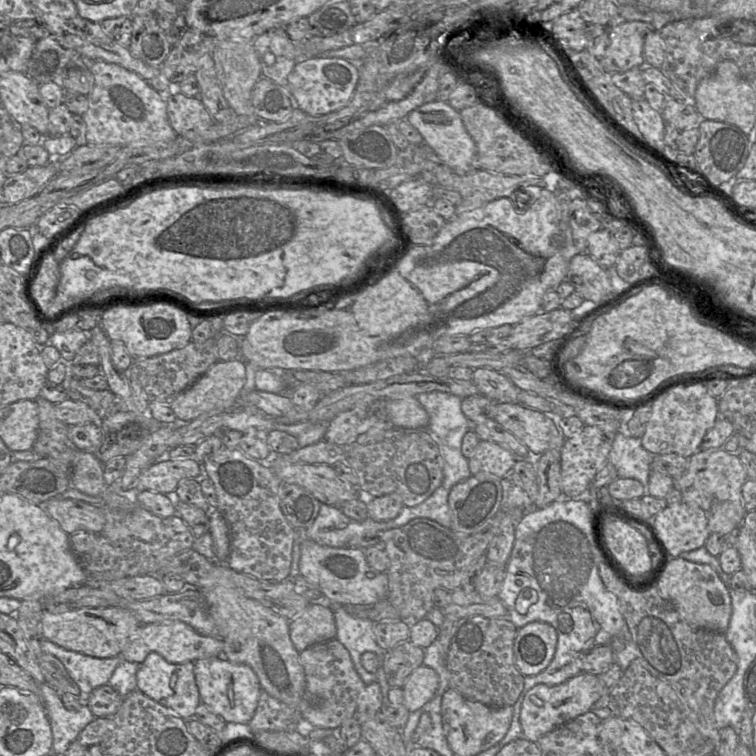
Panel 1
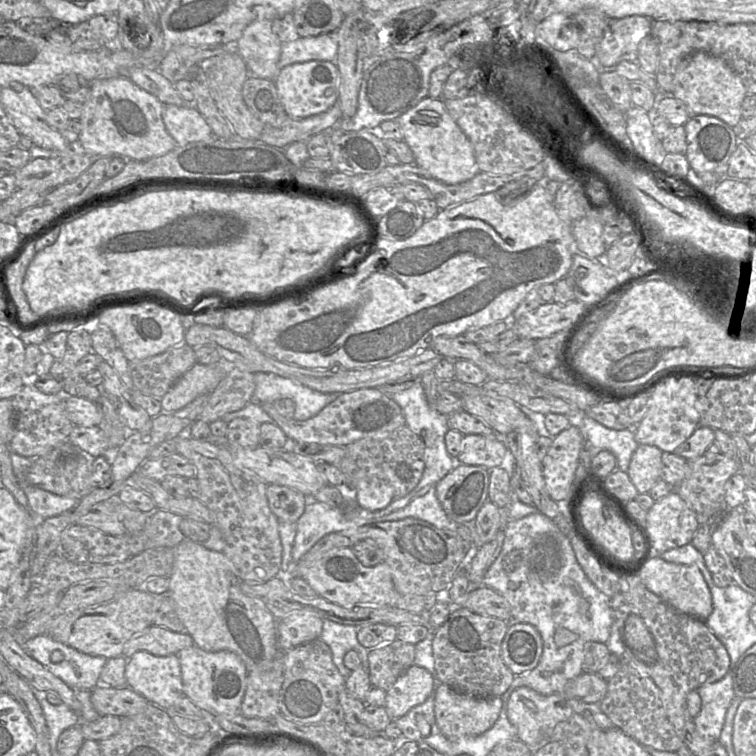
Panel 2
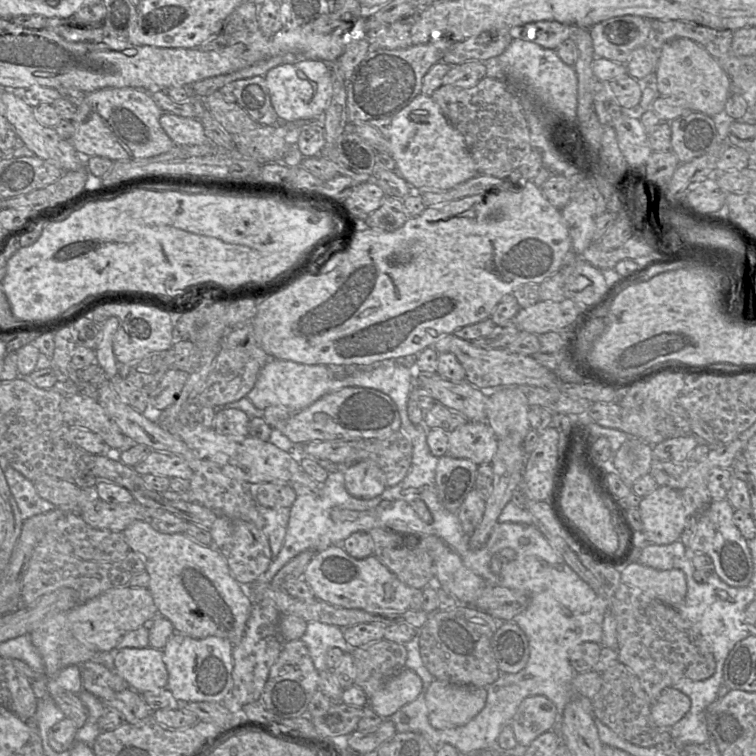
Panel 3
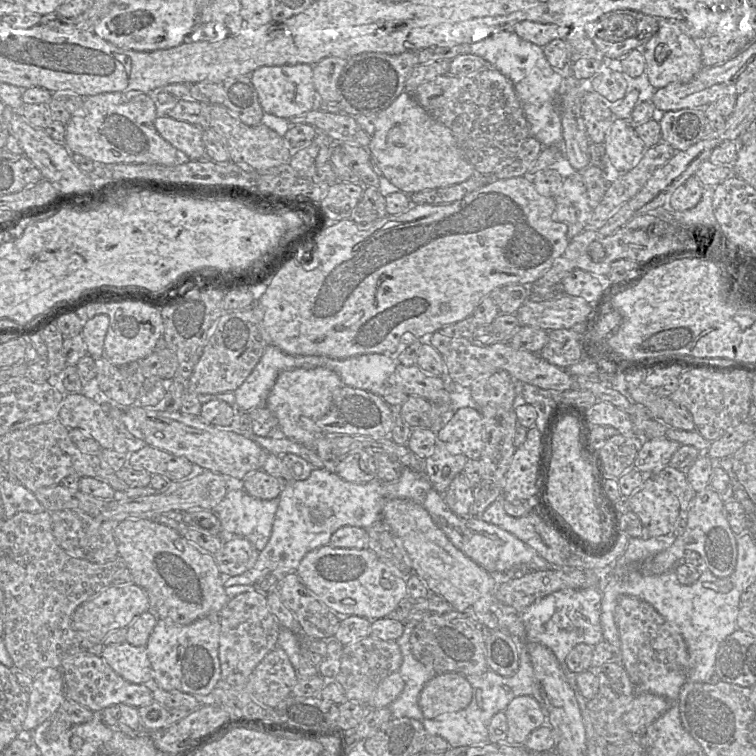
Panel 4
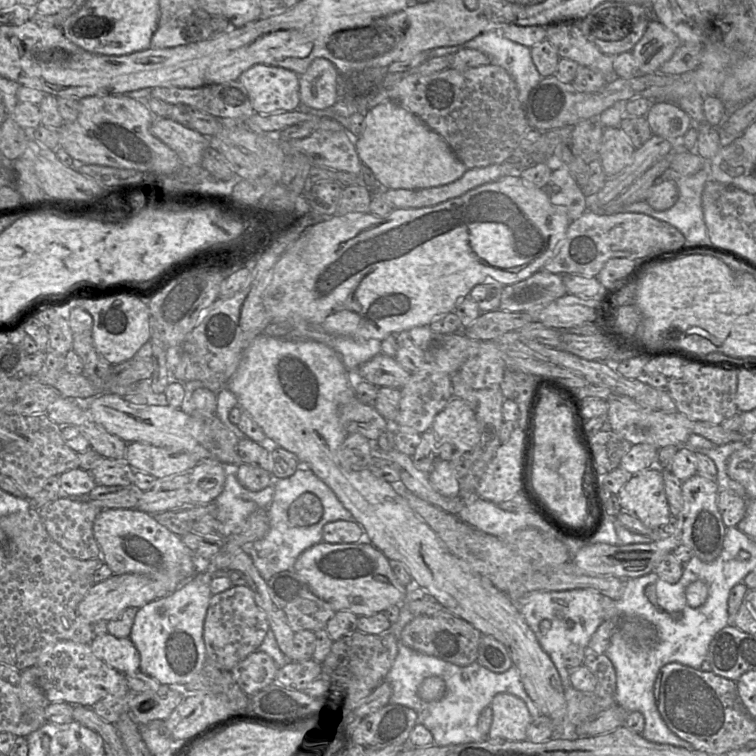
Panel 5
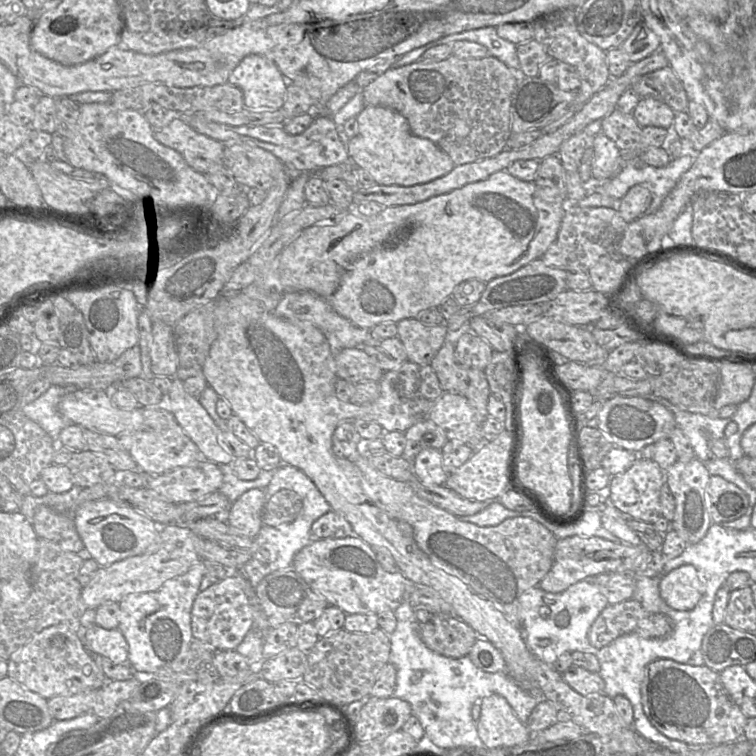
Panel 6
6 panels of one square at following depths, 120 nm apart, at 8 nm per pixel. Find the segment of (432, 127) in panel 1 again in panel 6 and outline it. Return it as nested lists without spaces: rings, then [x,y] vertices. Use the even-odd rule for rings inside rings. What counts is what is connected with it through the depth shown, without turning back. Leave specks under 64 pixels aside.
[[[365,106],[356,117],[358,134],[348,140],[347,151],[355,167],[366,171],[378,185],[413,186],[448,174],[455,164],[435,143],[414,135],[407,119],[384,106]]]

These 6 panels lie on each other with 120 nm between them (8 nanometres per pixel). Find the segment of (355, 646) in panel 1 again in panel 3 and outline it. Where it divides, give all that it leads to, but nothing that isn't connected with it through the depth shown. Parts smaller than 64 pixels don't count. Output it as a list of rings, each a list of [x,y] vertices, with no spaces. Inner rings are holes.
[[[318,621],[308,622],[307,629],[300,640],[308,647],[317,671],[332,671],[326,664],[326,654],[329,649],[338,647],[345,653],[351,654],[356,649],[345,640],[343,630],[341,627]]]

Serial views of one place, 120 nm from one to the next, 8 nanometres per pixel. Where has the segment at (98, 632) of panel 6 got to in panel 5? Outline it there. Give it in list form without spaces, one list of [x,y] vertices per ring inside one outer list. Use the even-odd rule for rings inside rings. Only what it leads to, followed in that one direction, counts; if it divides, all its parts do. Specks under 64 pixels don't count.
[[[106,633],[96,635],[89,645],[98,659],[118,672],[140,671],[140,656],[129,638],[117,638]]]

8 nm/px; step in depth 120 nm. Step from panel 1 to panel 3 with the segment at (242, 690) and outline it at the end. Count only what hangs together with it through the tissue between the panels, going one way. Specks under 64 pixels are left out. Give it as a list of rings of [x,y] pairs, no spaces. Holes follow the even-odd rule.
[[[175,632],[162,649],[168,672],[166,688],[178,701],[220,703],[233,688],[233,645],[224,638],[193,639]]]

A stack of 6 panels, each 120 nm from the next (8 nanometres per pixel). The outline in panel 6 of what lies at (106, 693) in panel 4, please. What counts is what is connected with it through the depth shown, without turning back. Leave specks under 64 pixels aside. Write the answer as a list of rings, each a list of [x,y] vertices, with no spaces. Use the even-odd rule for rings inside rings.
[[[63,625],[50,626],[31,638],[7,660],[7,675],[45,699],[97,690],[108,681],[83,641]]]

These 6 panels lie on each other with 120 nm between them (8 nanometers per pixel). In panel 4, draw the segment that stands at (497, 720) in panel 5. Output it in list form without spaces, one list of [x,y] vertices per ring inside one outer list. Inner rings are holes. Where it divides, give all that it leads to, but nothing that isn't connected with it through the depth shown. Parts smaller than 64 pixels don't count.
[[[531,696],[514,698],[504,710],[507,717],[507,741],[504,743],[525,745],[529,735],[546,724],[546,715]]]

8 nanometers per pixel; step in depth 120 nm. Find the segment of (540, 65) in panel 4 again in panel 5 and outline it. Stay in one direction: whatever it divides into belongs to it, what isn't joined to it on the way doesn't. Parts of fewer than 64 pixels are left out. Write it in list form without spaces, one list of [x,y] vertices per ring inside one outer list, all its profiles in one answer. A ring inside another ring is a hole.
[[[496,29],[496,30],[488,31],[481,35],[478,35],[474,37],[473,39],[460,45],[434,48],[428,51],[428,54],[429,54],[429,58],[444,56],[444,55],[453,55],[454,53],[458,52],[461,49],[479,50],[480,52],[484,53],[489,58],[491,64],[500,66],[503,69],[505,69],[516,84],[516,87],[518,90],[518,98],[524,110],[524,105],[527,101],[530,91],[543,78],[539,74],[538,70],[536,69],[532,61],[530,48],[506,39],[502,35],[502,30]]]

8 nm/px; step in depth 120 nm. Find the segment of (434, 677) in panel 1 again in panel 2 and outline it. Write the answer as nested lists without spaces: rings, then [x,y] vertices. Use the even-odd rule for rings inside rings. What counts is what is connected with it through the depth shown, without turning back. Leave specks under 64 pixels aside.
[[[412,665],[402,673],[396,682],[386,691],[385,709],[392,719],[406,715],[413,707],[421,705],[434,689],[432,675],[423,667]]]

